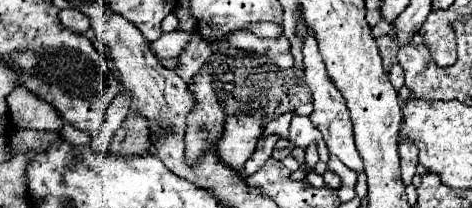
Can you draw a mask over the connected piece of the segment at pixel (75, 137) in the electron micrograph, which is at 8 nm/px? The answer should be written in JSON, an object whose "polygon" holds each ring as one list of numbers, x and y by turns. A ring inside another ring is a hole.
{"polygon":[[64,124,62,134,66,134,66,142,70,142,74,148,80,148,80,146,88,146,88,144,90,144,90,136,88,136,86,132,76,130,76,128,70,126,70,124]]}

